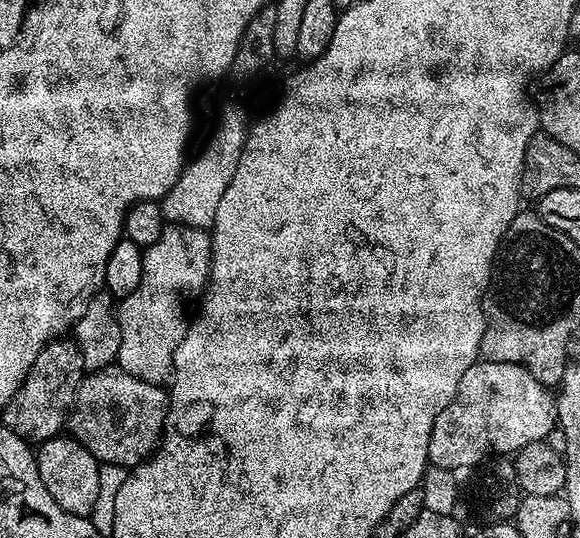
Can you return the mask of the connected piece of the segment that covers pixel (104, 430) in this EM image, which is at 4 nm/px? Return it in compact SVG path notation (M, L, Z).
M110 366L90 371L82 377L77 388L67 416L68 431L101 464L117 464L120 468L132 470L145 463L156 452L165 431L166 401L162 397L161 401L157 396L149 396L149 392L150 384L127 374L127 370L122 368Z

